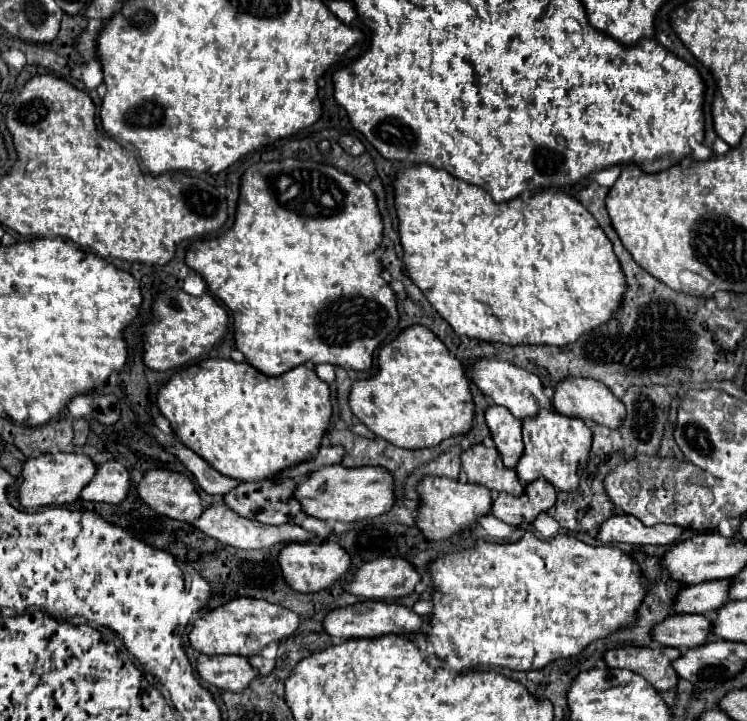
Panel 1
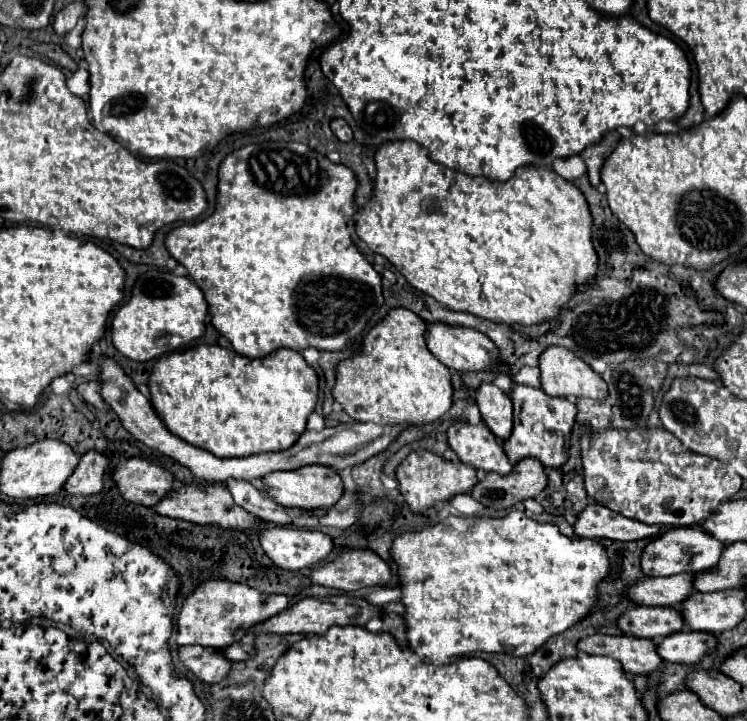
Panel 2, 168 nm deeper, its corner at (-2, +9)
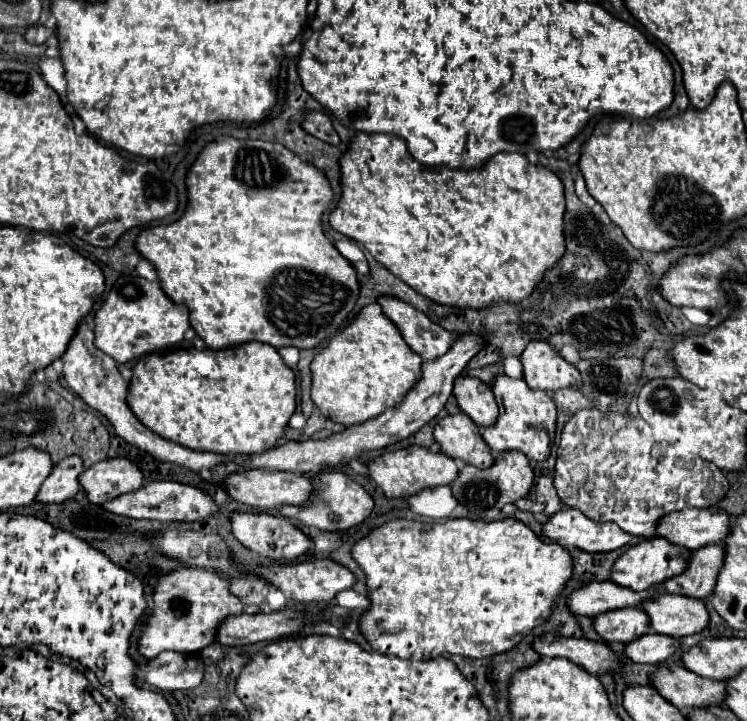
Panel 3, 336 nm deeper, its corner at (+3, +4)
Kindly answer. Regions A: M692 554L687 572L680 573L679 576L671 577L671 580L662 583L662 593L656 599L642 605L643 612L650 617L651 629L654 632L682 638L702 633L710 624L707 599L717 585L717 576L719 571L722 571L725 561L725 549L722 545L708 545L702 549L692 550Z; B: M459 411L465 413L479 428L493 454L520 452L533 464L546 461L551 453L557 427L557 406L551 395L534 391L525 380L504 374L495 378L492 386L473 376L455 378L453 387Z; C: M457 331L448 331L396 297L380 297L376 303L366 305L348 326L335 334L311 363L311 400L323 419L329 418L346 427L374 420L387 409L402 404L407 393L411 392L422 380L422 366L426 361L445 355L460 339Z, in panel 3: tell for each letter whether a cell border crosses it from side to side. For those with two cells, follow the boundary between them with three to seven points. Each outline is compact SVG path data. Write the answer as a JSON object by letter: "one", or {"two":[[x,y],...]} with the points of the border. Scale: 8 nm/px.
{"A":{"two":[[663,591],[685,595],[706,600]]},"B":{"two":[[492,386],[492,393],[499,409],[498,416],[491,425],[482,429]]},"C":{"two":[[376,303],[397,326],[404,340],[424,361]]}}

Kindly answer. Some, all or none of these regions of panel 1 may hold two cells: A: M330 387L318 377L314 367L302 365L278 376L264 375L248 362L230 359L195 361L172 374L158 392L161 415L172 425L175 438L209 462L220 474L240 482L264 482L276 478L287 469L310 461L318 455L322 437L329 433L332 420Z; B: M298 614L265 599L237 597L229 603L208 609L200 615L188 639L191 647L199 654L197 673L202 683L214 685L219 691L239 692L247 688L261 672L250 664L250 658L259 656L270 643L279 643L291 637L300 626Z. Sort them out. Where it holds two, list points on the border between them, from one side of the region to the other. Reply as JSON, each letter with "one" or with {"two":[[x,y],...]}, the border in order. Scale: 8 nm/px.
{"A":"one","B":{"two":[[199,654],[241,655],[249,659]]}}

